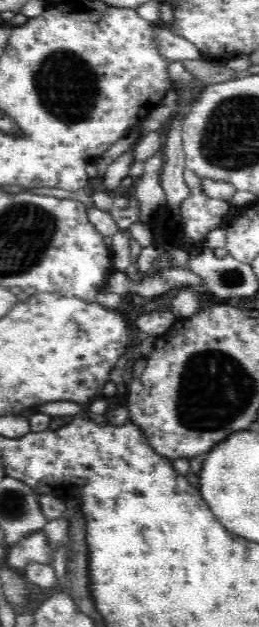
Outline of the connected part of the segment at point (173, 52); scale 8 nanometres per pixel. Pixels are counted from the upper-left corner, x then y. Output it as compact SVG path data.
M157 24L154 28L154 41L159 46L161 57L171 63L173 61L183 62L185 60L200 60L203 58L201 51L182 36L177 36L171 29Z

